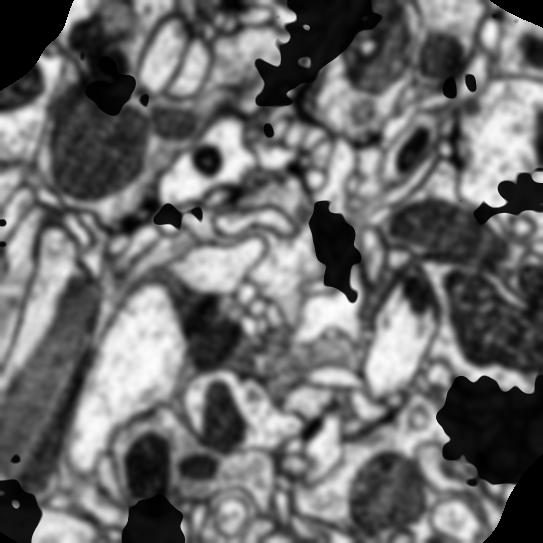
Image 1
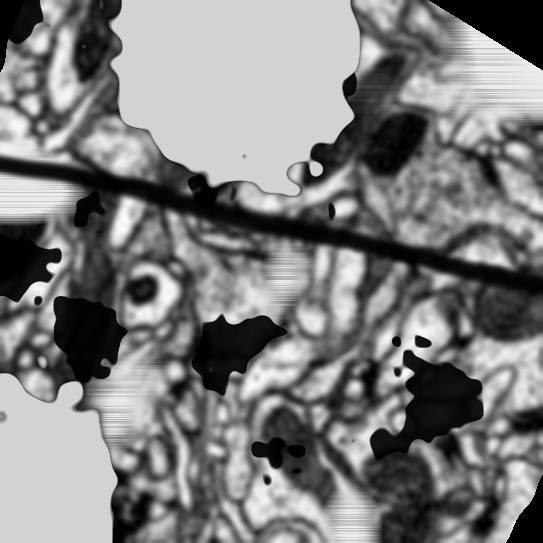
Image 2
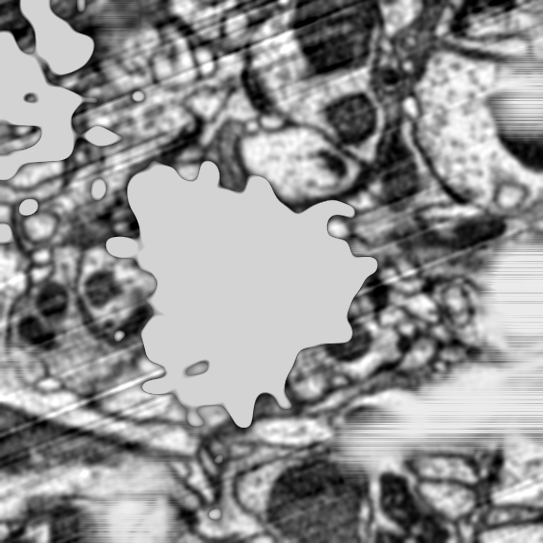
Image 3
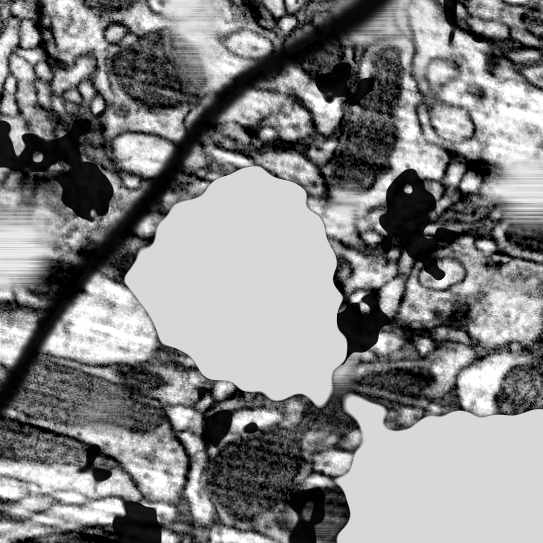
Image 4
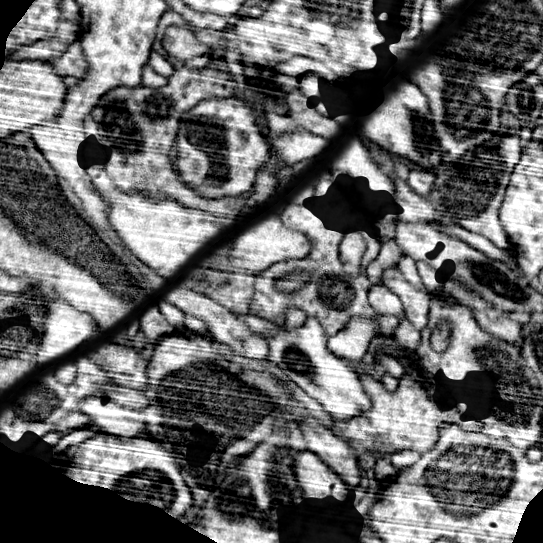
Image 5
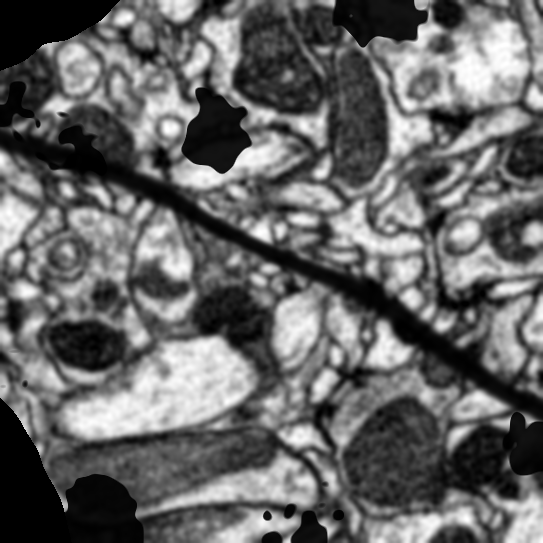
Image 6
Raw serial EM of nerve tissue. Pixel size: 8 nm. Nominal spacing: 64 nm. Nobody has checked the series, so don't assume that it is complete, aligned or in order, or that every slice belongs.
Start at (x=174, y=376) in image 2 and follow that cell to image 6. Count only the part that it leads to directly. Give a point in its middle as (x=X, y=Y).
(x=410, y=299)

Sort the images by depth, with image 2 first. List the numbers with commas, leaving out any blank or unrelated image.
2, 4, 6, 1, 5, 3

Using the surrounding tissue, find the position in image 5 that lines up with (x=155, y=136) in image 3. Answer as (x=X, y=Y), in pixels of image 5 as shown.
(x=342, y=56)

